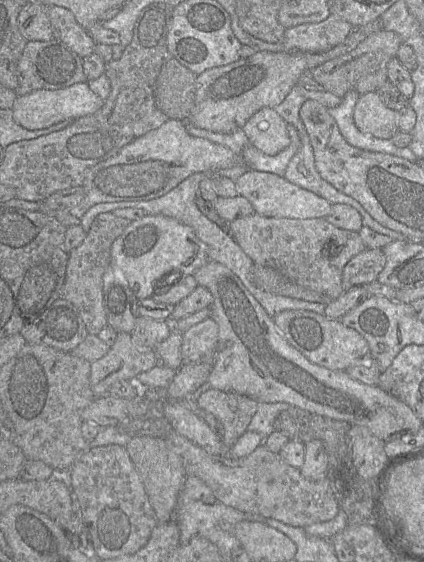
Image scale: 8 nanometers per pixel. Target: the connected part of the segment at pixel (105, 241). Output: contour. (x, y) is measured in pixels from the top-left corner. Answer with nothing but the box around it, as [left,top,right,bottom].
[61,212,132,333]

